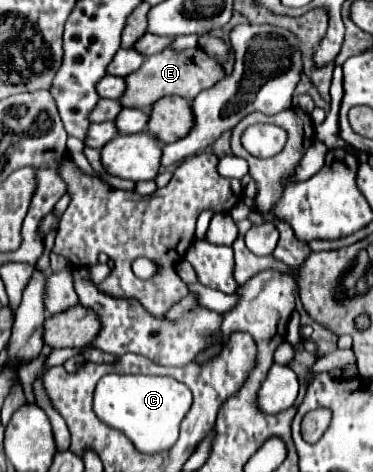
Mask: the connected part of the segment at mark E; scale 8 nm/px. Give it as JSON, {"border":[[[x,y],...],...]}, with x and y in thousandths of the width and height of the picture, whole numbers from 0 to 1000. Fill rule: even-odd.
{"border":[[[534,100],[501,104],[491,112],[464,112],[464,108],[432,108],[421,117],[405,117],[399,125],[383,129],[383,142],[373,150],[357,150],[340,159],[340,193],[319,206],[330,227],[367,227],[378,235],[394,235],[421,210],[442,201],[480,201],[501,214],[512,214],[534,193],[571,184],[582,172],[603,163],[603,150],[587,133],[576,133],[560,117],[550,117]]]}

